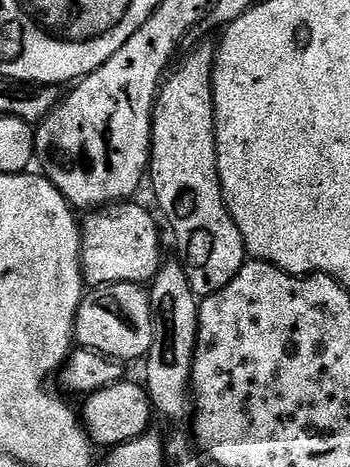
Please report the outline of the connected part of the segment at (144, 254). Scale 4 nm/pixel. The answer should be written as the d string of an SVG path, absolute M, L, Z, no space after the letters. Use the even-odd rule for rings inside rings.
M137 202L110 204L88 213L81 225L81 272L89 286L103 284L148 285L163 263L158 217Z

